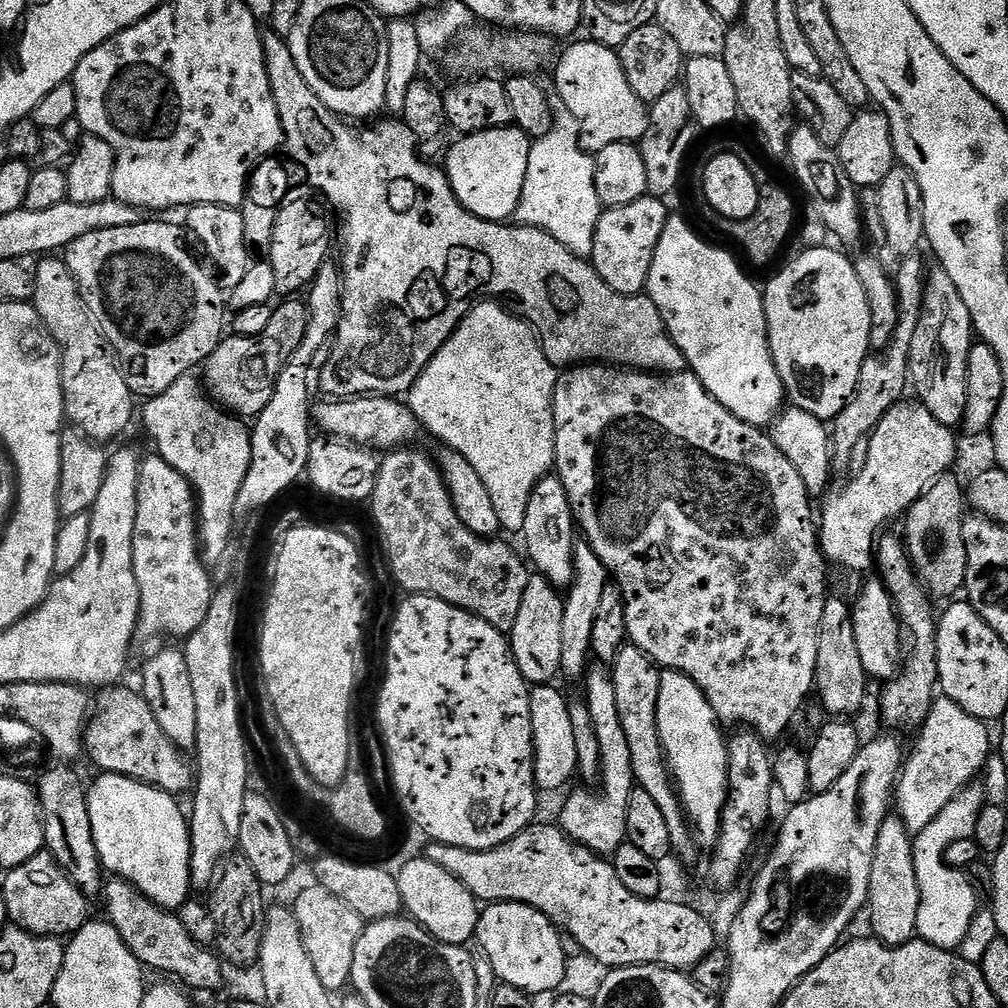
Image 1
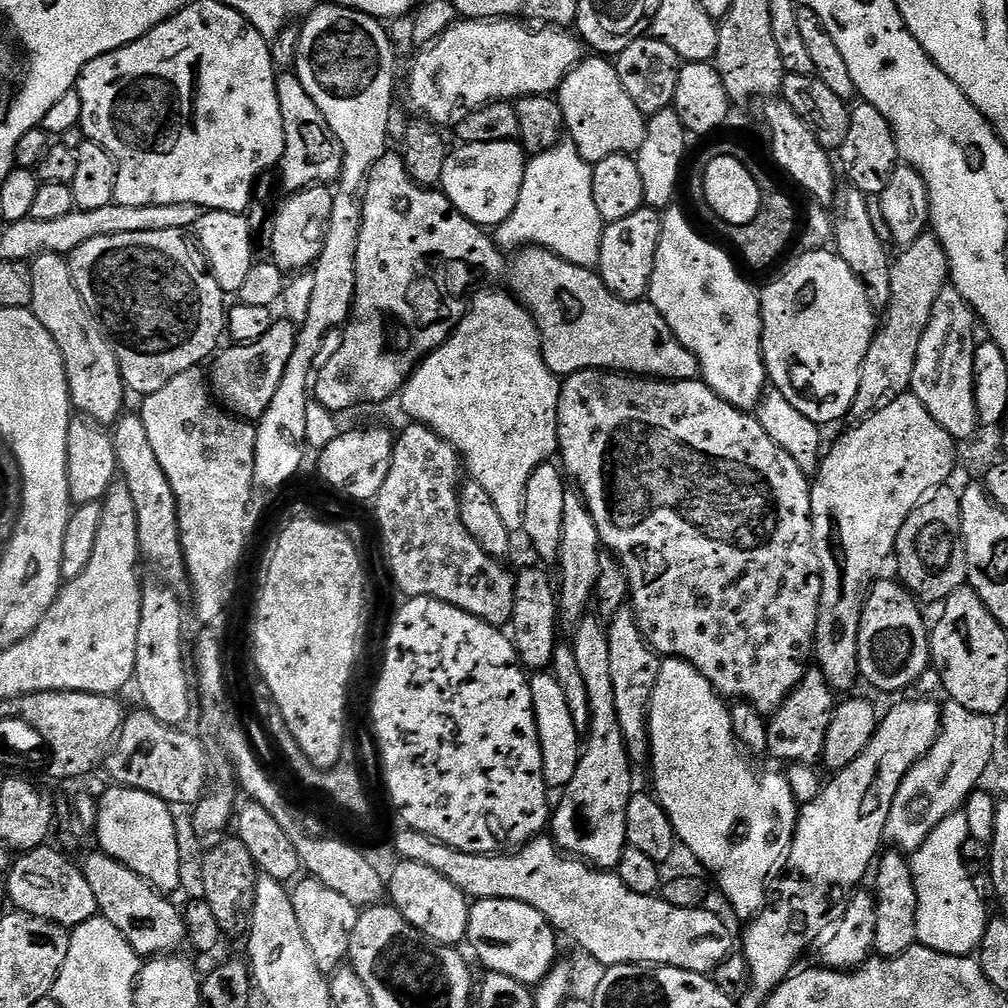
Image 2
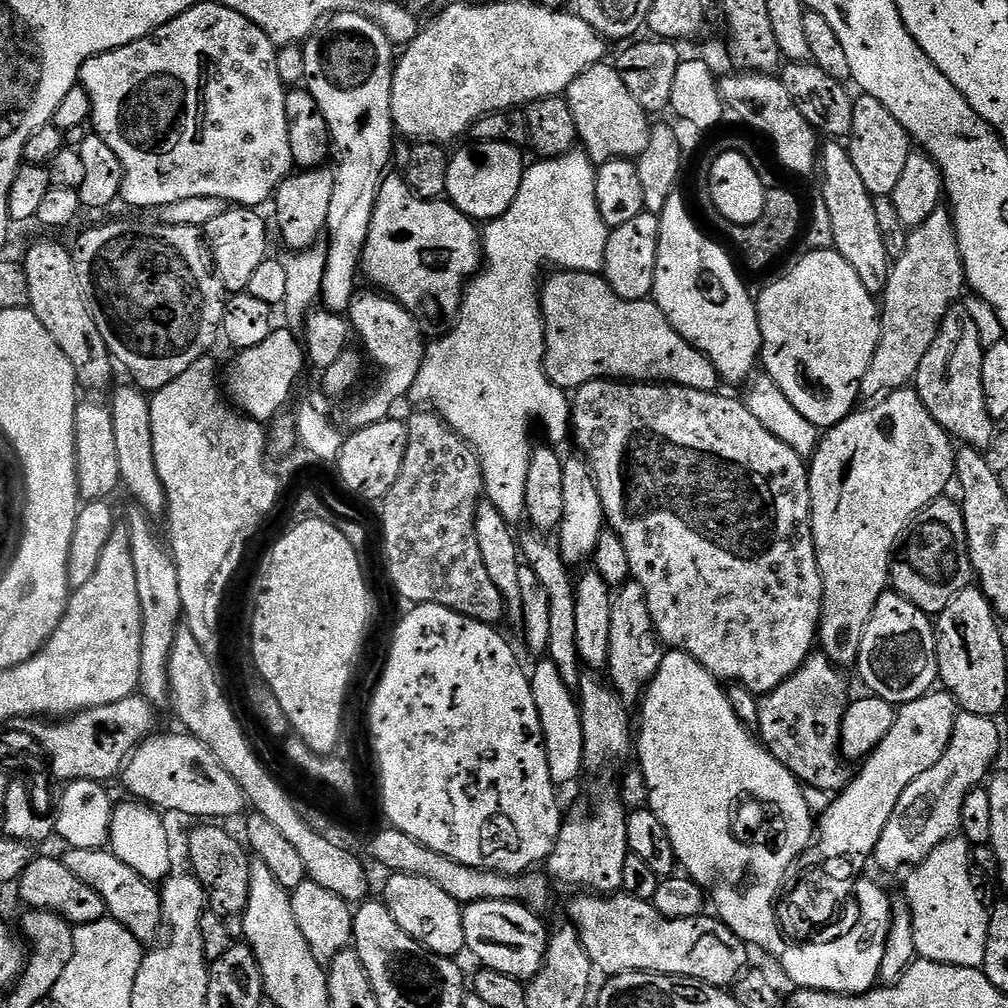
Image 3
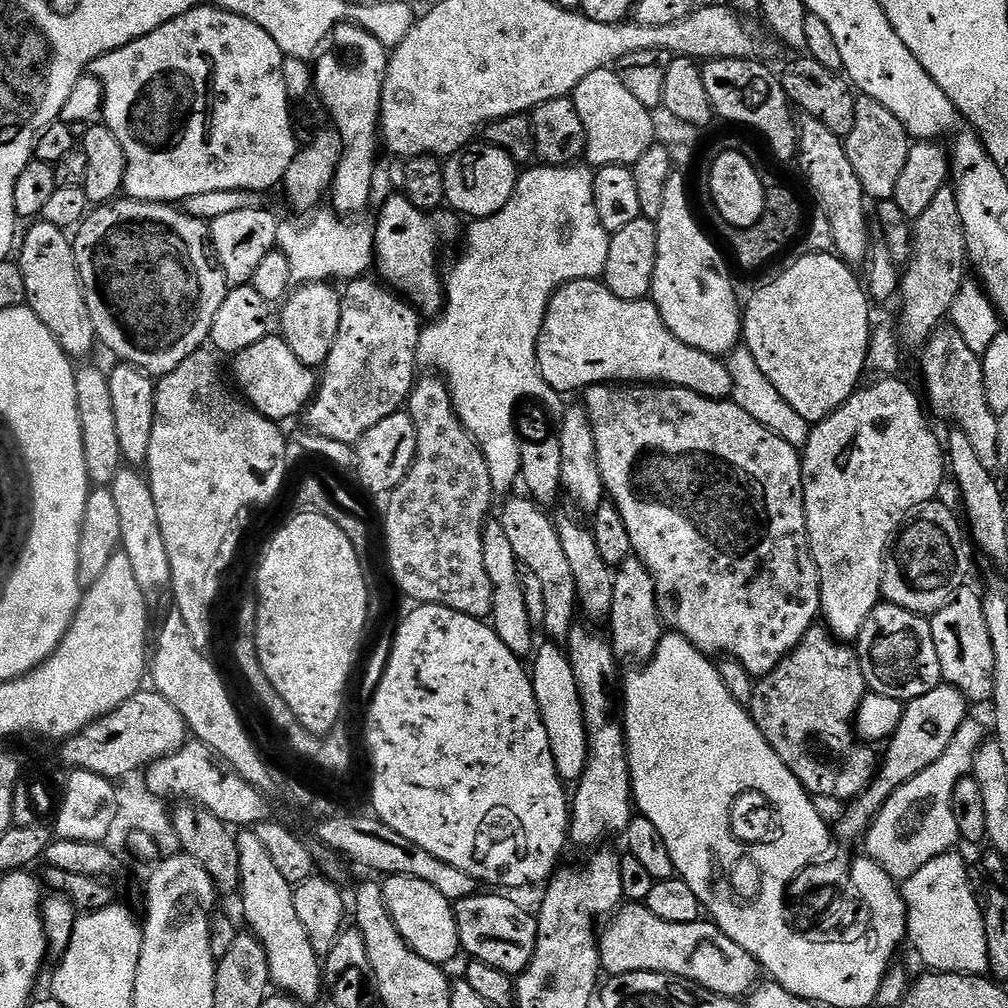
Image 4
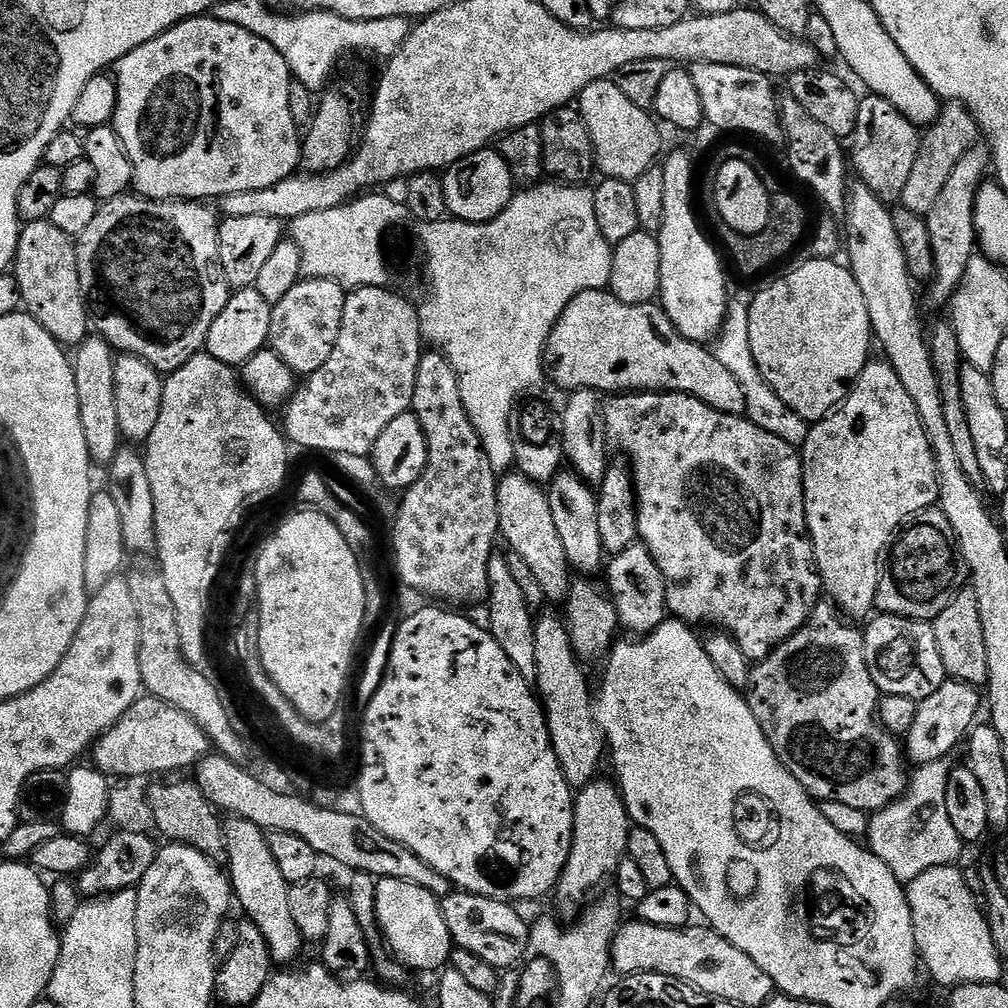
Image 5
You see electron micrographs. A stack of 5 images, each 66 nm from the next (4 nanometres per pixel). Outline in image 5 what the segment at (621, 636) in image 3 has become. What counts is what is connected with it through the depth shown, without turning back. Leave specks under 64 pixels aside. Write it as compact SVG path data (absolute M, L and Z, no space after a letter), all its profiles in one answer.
M642 543L626 546L621 552L615 553L607 561L606 587L616 607L616 618L621 629L637 632L637 637L643 638L663 624L666 619L664 606L664 579L662 570L658 570L658 562L650 554L650 550Z

